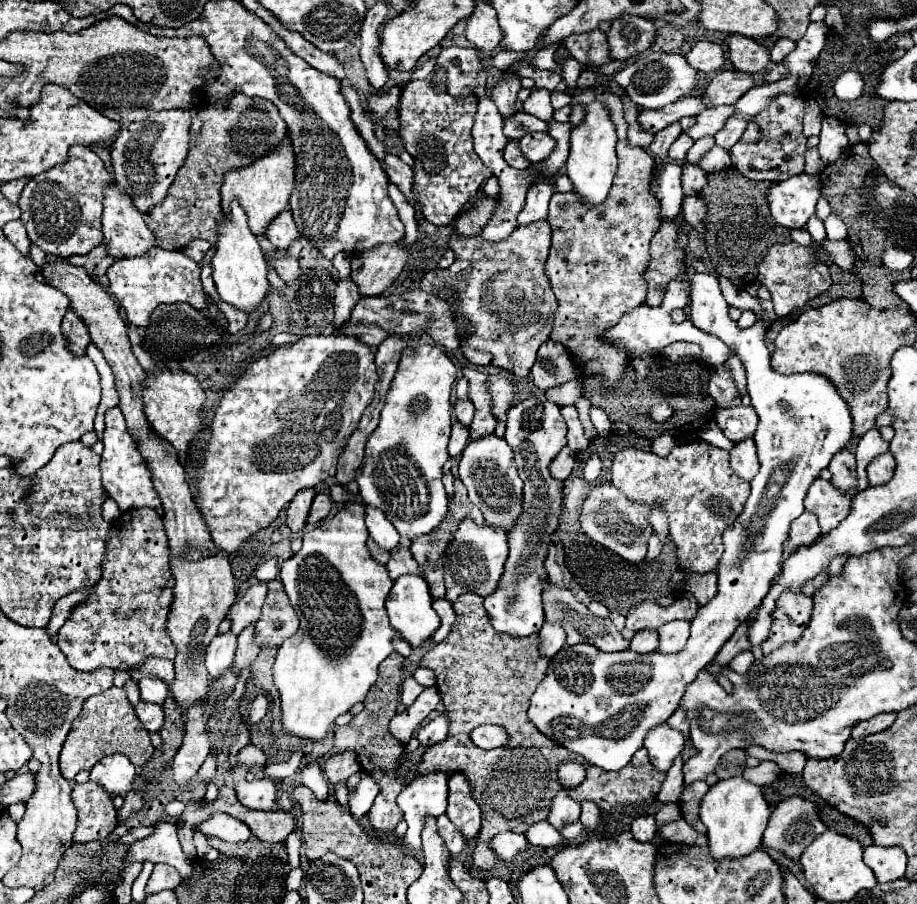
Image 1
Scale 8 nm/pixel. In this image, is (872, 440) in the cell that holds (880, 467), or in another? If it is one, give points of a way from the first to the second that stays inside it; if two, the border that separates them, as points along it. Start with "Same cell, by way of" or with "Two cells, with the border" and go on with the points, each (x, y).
Two cells, with the border (868, 487), (868, 480), (866, 477), (867, 466), (871, 463), (871, 460), (873, 460), (873, 458), (879, 457), (881, 454), (890, 451)

